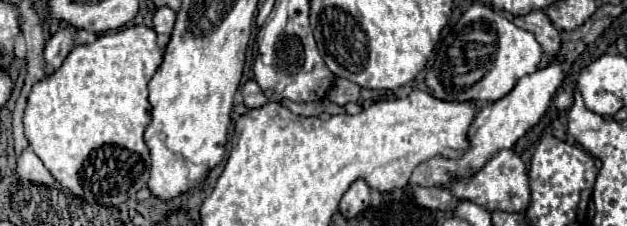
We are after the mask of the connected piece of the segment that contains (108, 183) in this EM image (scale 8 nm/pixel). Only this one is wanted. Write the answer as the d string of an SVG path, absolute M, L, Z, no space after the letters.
M145 25L99 35L95 43L75 47L53 75L33 85L23 119L25 137L49 173L73 195L101 205L119 205L147 185L151 171L149 147L143 139L151 123L147 85L163 61L163 49L157 47L155 37L155 31Z

